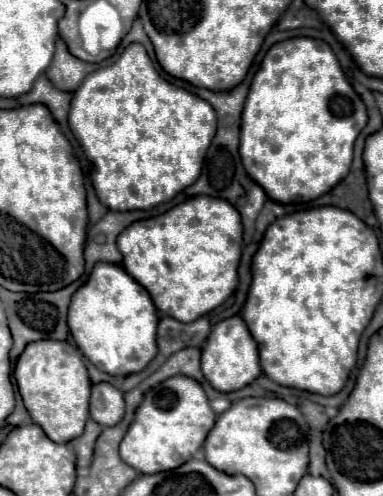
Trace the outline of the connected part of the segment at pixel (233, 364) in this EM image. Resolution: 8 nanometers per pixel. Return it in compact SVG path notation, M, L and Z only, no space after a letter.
M239 315L223 319L213 327L213 331L207 337L207 343L203 347L201 369L205 373L205 379L211 383L211 387L221 393L237 391L261 375L257 343L253 341L245 321Z

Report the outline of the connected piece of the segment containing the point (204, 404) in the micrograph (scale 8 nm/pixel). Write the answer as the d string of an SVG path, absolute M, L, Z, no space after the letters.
M177 375L149 389L135 411L135 419L121 441L121 459L139 473L153 475L181 467L203 447L207 433L215 425L215 411L209 407L203 387L191 377Z

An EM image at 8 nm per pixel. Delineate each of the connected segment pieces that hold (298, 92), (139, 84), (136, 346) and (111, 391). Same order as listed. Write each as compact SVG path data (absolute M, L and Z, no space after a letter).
M295 37L275 43L253 83L241 119L241 161L245 171L257 185L261 185L271 201L277 203L307 203L331 191L351 169L353 143L361 129L367 125L367 111L355 89L347 81L339 61L325 41Z
M131 43L113 65L89 73L73 93L69 127L87 159L95 165L89 178L101 205L107 211L149 211L171 201L197 181L205 153L217 131L217 117L205 99L163 79L141 43Z
M97 263L69 305L69 331L81 353L109 375L143 371L157 355L159 313L143 285L137 285L121 265Z
M97 383L91 387L91 419L103 427L117 425L123 419L123 393L111 383Z

